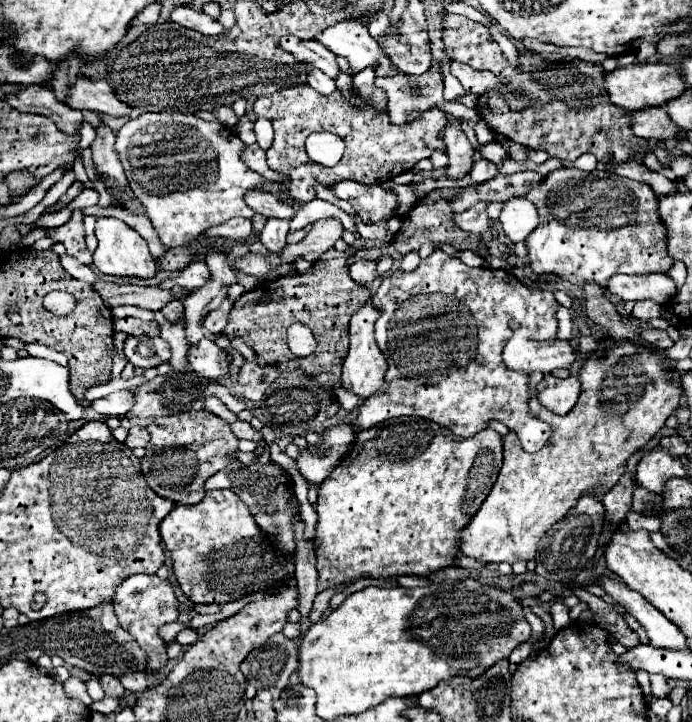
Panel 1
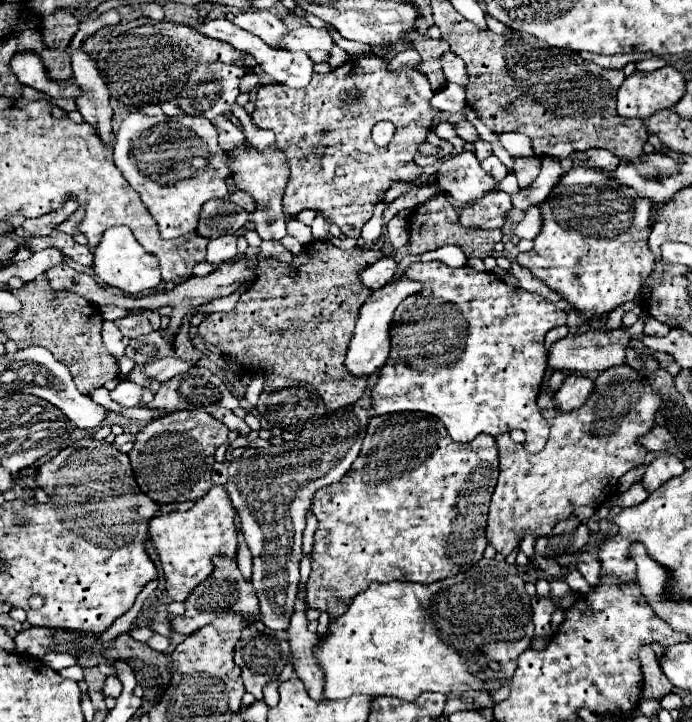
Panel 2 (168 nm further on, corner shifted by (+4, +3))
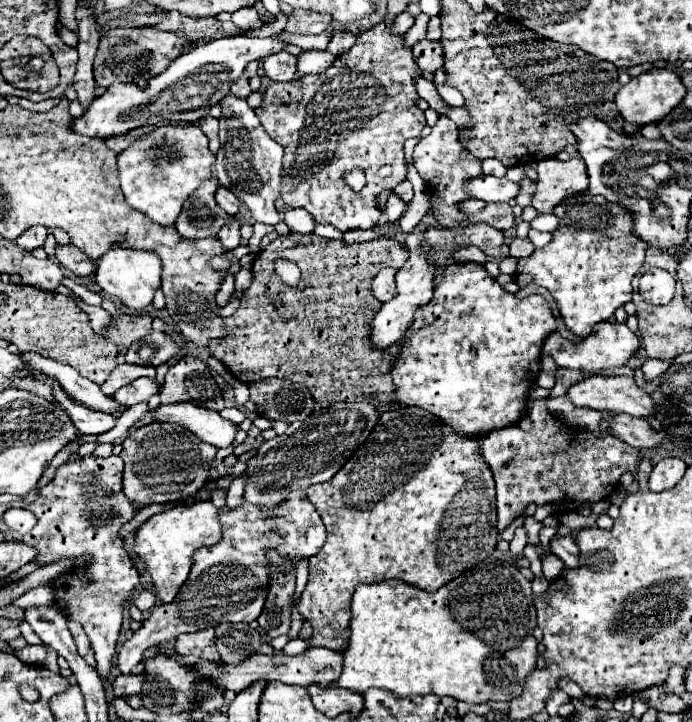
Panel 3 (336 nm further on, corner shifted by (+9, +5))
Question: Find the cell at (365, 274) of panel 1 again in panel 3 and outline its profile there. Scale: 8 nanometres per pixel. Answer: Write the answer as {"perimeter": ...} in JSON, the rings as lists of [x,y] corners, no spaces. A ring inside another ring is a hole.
{"perimeter":[[[382,268],[374,276],[370,290],[380,302],[386,302],[388,298],[392,298],[392,294],[394,294],[394,274],[396,274],[394,268]]]}

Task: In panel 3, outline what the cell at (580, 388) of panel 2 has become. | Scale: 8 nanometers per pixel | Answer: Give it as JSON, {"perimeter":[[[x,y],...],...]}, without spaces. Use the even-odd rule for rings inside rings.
{"perimeter":[[[590,376],[570,386],[566,396],[574,406],[584,406],[600,412],[626,412],[638,418],[654,416],[652,398],[636,386],[634,378],[628,376]]]}

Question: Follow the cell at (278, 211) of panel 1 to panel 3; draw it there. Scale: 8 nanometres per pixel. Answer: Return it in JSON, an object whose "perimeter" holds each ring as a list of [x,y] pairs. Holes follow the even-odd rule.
{"perimeter":[[[224,186],[218,188],[218,192],[216,192],[216,200],[218,200],[218,204],[220,204],[228,214],[236,214],[238,208],[240,208],[240,200],[238,200],[232,192],[228,192]]]}

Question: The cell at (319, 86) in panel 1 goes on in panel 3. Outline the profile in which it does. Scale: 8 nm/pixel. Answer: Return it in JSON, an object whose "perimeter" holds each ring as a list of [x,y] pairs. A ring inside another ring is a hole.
{"perimeter":[[[288,52],[262,58],[262,68],[266,76],[276,82],[292,82],[296,78],[296,64],[298,64],[298,58]]]}

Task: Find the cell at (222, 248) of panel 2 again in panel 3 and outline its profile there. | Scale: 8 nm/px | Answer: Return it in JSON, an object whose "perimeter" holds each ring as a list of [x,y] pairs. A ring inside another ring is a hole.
{"perimeter":[[[230,222],[228,226],[224,226],[224,230],[220,230],[218,234],[224,250],[232,250],[240,244],[240,222]]]}

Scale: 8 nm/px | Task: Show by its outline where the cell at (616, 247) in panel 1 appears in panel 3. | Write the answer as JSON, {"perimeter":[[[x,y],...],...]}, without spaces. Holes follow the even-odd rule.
{"perimeter":[[[584,192],[572,198],[566,198],[566,202],[554,206],[552,214],[560,218],[560,226],[552,232],[552,240],[548,246],[536,248],[526,258],[518,258],[516,282],[520,288],[524,288],[526,284],[538,284],[548,288],[558,304],[558,310],[568,330],[584,338],[590,334],[596,322],[608,320],[616,312],[616,308],[632,300],[632,278],[638,274],[638,270],[644,264],[644,252],[648,244],[632,232],[634,228],[632,214],[624,206],[608,202],[604,196],[592,196]]]}

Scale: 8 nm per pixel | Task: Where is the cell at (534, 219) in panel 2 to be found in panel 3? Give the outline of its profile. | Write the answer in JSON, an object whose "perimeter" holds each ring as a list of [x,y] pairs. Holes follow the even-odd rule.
{"perimeter":[[[538,214],[532,222],[530,222],[530,226],[534,228],[534,230],[542,230],[542,232],[554,232],[556,228],[558,228],[558,218],[554,216],[554,214]]]}

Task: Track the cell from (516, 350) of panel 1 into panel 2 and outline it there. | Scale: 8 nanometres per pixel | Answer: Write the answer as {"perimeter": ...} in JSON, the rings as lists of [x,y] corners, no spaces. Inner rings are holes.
{"perimeter":[[[641,314],[639,320],[627,328],[627,326],[621,326],[621,328],[615,328],[615,330],[607,330],[607,328],[593,328],[589,332],[583,332],[583,334],[569,334],[567,338],[555,342],[551,346],[551,352],[547,356],[547,364],[549,364],[549,370],[555,370],[555,368],[565,368],[565,370],[575,370],[575,372],[603,372],[607,368],[613,368],[613,366],[621,366],[625,364],[625,350],[627,350],[627,344],[633,340],[633,336],[641,334],[643,332],[643,324],[645,324],[645,316],[647,314]]]}

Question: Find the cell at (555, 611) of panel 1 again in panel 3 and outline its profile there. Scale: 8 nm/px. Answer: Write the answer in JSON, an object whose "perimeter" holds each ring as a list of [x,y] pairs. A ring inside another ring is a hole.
{"perimeter":[[[554,554],[542,556],[542,570],[544,570],[544,578],[548,582],[554,582],[560,576],[562,568],[564,568],[564,562],[560,562],[560,558],[556,558]]]}

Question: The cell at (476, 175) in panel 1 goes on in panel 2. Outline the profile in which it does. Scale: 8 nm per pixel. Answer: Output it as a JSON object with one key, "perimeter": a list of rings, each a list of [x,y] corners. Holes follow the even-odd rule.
{"perimeter":[[[497,156],[485,158],[485,160],[481,162],[481,166],[483,166],[483,170],[487,170],[495,180],[503,180],[503,178],[507,176],[507,168],[505,168],[505,164],[503,164]]]}

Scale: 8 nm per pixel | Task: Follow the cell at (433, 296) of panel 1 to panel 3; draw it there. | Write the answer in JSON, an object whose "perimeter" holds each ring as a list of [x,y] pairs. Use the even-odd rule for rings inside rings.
{"perimeter":[[[450,264],[444,268],[440,282],[434,286],[434,296],[426,306],[420,306],[416,310],[416,318],[414,324],[408,328],[406,338],[402,338],[402,346],[398,350],[396,362],[390,370],[390,376],[394,380],[394,400],[402,406],[420,406],[428,412],[432,412],[434,416],[438,416],[446,426],[450,426],[456,434],[466,436],[466,438],[484,438],[486,434],[490,434],[492,430],[504,428],[504,426],[514,426],[520,418],[526,416],[526,408],[528,408],[528,392],[534,386],[538,372],[540,372],[540,354],[542,354],[542,344],[544,338],[550,336],[556,330],[556,318],[550,312],[548,302],[540,296],[540,294],[530,294],[526,298],[518,298],[516,294],[506,292],[494,278],[488,276],[488,272],[484,270],[484,266],[480,264]]]}

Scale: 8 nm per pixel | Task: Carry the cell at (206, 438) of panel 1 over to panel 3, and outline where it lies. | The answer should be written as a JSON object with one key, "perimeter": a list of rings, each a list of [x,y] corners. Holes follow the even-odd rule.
{"perimeter":[[[152,422],[130,430],[122,442],[124,460],[124,494],[136,510],[148,504],[166,504],[184,500],[208,484],[208,470],[216,458],[216,446],[202,442],[196,434],[180,424]]]}

